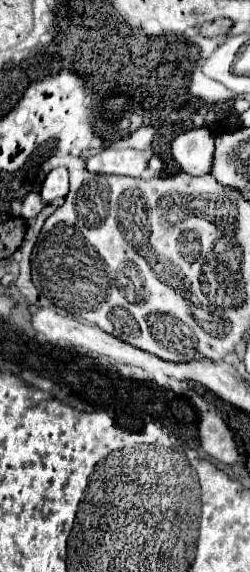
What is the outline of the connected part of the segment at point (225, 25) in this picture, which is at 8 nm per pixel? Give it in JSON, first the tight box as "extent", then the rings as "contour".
{"extent":[201,19,231,37],"contour":[[[217,19],[217,21],[211,21],[211,23],[203,23],[201,35],[203,37],[219,37],[219,35],[227,35],[229,29],[231,29],[229,19]]]}

